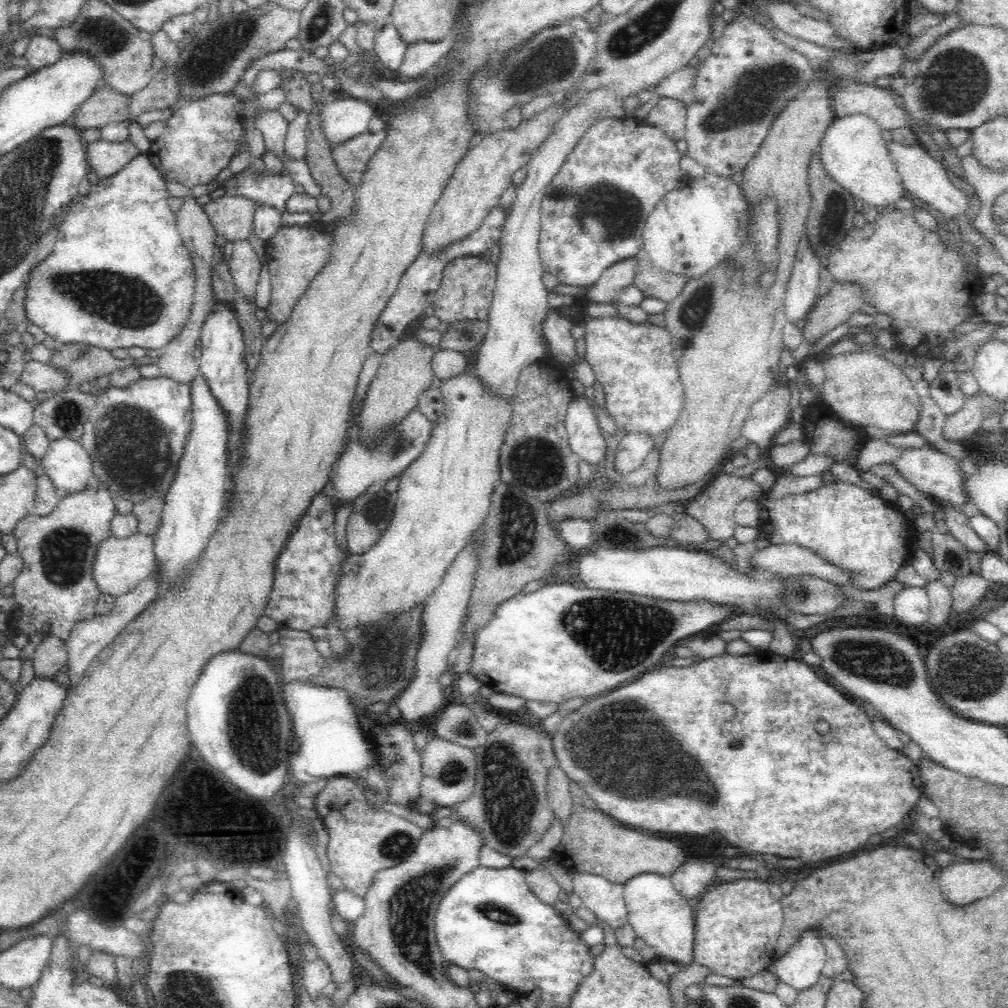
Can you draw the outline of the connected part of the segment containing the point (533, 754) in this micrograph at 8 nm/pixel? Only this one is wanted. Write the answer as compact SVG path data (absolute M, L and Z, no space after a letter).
M501 722L487 734L487 741L473 749L477 762L475 789L472 796L456 804L458 816L482 833L485 845L496 852L511 856L522 856L526 850L535 846L543 838L555 819L554 811L547 797L547 780L549 770L557 766L554 745L549 736L536 725L522 725L516 722Z

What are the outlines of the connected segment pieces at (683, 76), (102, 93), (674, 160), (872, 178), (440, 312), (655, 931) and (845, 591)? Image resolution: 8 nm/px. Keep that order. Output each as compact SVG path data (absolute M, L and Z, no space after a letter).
M683 66L670 77L664 78L652 88L653 95L674 98L688 107L694 101L693 89L697 78L696 67Z
M103 84L99 86L90 98L69 119L71 126L78 130L100 128L112 122L124 122L130 116L130 98L112 91Z
M634 117L606 118L590 126L572 148L552 184L545 188L542 230L538 241L543 270L556 276L559 284L569 284L581 289L594 284L602 272L618 260L640 257L646 220L660 199L674 190L684 177L680 170L682 157L675 141L668 138L665 132Z
M862 114L836 117L819 143L822 168L854 198L877 210L893 208L906 191L880 131L874 119Z
M480 255L454 258L446 264L441 283L432 302L434 315L440 319L440 322L449 324L464 319L487 321L496 279L497 266L490 260L480 258Z
M642 872L632 876L624 884L624 898L627 908L627 922L634 927L634 932L644 942L654 948L658 959L663 962L674 962L679 967L694 963L694 926L695 926L695 902L684 899L680 895L669 877L653 872Z
M896 580L890 581L884 588L875 590L858 589L852 586L837 586L838 591L845 599L858 602L872 602L876 604L876 612L885 616L893 616L893 600L898 592L904 589L904 586Z

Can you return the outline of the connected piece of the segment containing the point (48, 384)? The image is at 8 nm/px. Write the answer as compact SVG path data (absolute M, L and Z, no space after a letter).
M28 358L19 382L30 386L36 392L47 390L58 392L68 388L67 376L61 370L54 369L54 367L50 367L50 364L42 364L31 358Z

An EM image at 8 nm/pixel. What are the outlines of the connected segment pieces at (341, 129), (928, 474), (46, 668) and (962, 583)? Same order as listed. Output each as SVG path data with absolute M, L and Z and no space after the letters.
M345 96L321 109L321 130L328 145L336 147L366 132L372 116L375 108L370 102Z
M925 444L921 448L902 449L899 455L891 462L896 472L908 480L922 496L926 496L937 503L948 502L952 505L964 504L968 501L963 488L964 475L960 466L949 455L938 451L931 444Z
M46 635L35 648L31 659L34 676L52 678L68 662L67 643L58 637Z
M971 573L958 577L950 590L953 599L952 609L958 613L970 610L977 602L982 600L982 596L990 588L995 587L985 579L982 579L980 575Z

